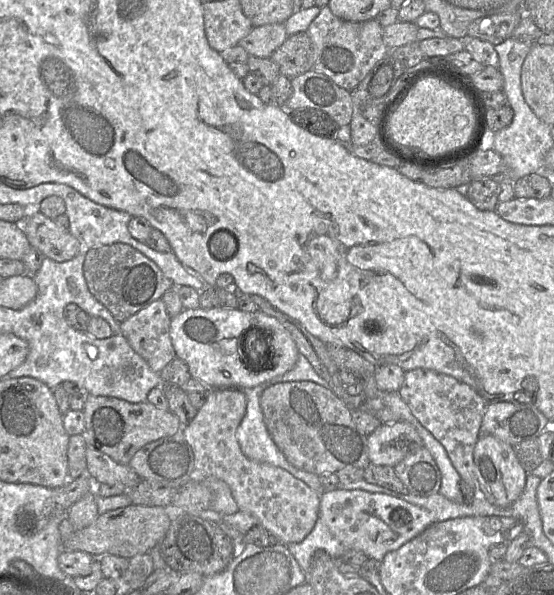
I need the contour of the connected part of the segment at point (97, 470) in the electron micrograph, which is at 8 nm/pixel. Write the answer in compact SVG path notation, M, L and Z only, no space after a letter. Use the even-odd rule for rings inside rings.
M87 447L87 474L96 483L123 484L127 488L134 488L141 481L140 477L128 465L115 462L106 454L93 447Z

